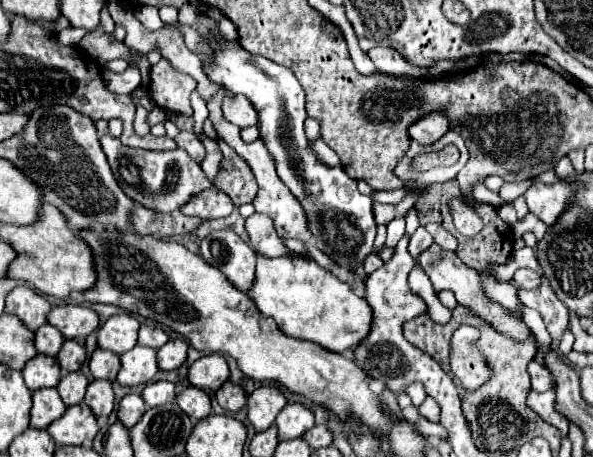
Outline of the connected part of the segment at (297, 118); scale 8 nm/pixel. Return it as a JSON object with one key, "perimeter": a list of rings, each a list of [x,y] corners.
{"perimeter":[[[223,17],[215,25],[215,33],[225,39],[225,45],[221,49],[211,49],[213,63],[207,67],[205,75],[211,83],[227,89],[229,93],[245,95],[251,101],[257,111],[261,141],[273,157],[281,181],[301,203],[317,249],[327,253],[341,269],[355,271],[365,263],[365,257],[373,253],[377,225],[371,211],[371,197],[361,195],[355,179],[351,179],[343,169],[331,169],[325,165],[311,149],[303,127],[307,119],[305,93],[293,71],[245,51],[237,41],[237,27],[229,19]]]}

